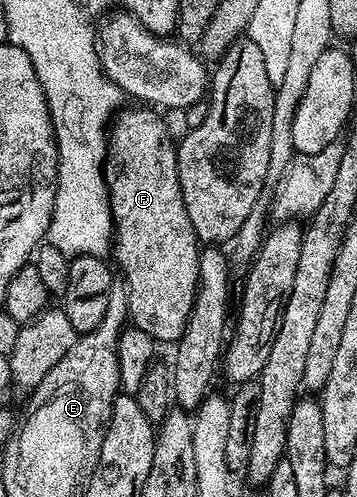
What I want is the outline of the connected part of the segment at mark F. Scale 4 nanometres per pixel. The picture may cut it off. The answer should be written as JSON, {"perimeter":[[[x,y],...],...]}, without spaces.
{"perimeter":[[[143,104],[133,106],[132,110],[123,108],[114,115],[107,138],[106,161],[110,165],[106,167],[105,177],[107,192],[111,195],[114,265],[117,270],[119,265],[120,272],[124,274],[130,325],[141,332],[149,332],[156,343],[175,344],[189,324],[189,312],[193,312],[199,279],[200,240],[189,220],[189,212],[185,212],[179,165],[175,159],[177,146],[173,138],[171,142],[171,134],[163,123],[164,115]]]}

